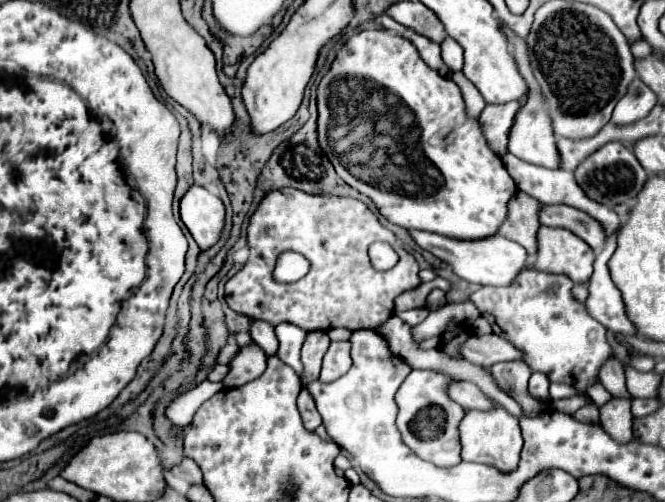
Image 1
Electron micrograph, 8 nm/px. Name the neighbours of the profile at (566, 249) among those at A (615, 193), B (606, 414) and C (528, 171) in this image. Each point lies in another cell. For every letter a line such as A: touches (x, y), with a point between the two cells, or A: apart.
A: apart
B: apart
C: apart

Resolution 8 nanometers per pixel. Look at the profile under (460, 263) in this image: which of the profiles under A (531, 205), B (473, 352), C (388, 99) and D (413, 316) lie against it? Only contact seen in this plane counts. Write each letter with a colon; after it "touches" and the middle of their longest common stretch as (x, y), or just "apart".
A: touches (515, 242)
B: apart
C: touches (451, 236)
D: apart

